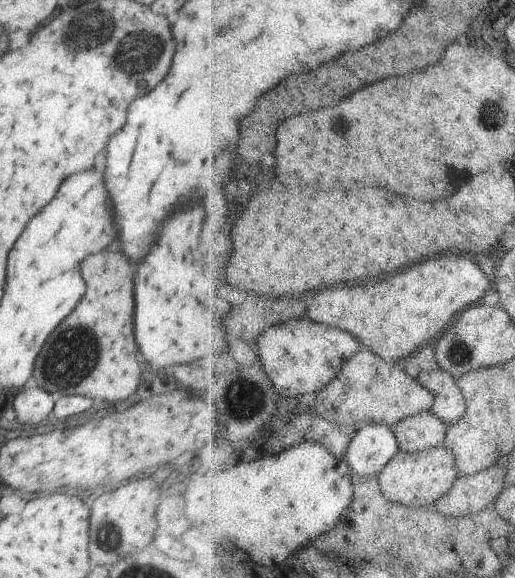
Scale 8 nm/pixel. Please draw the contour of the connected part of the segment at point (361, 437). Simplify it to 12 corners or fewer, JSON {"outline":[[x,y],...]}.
{"outline":[[393,427],[360,428],[345,459],[381,475],[401,451]]}

